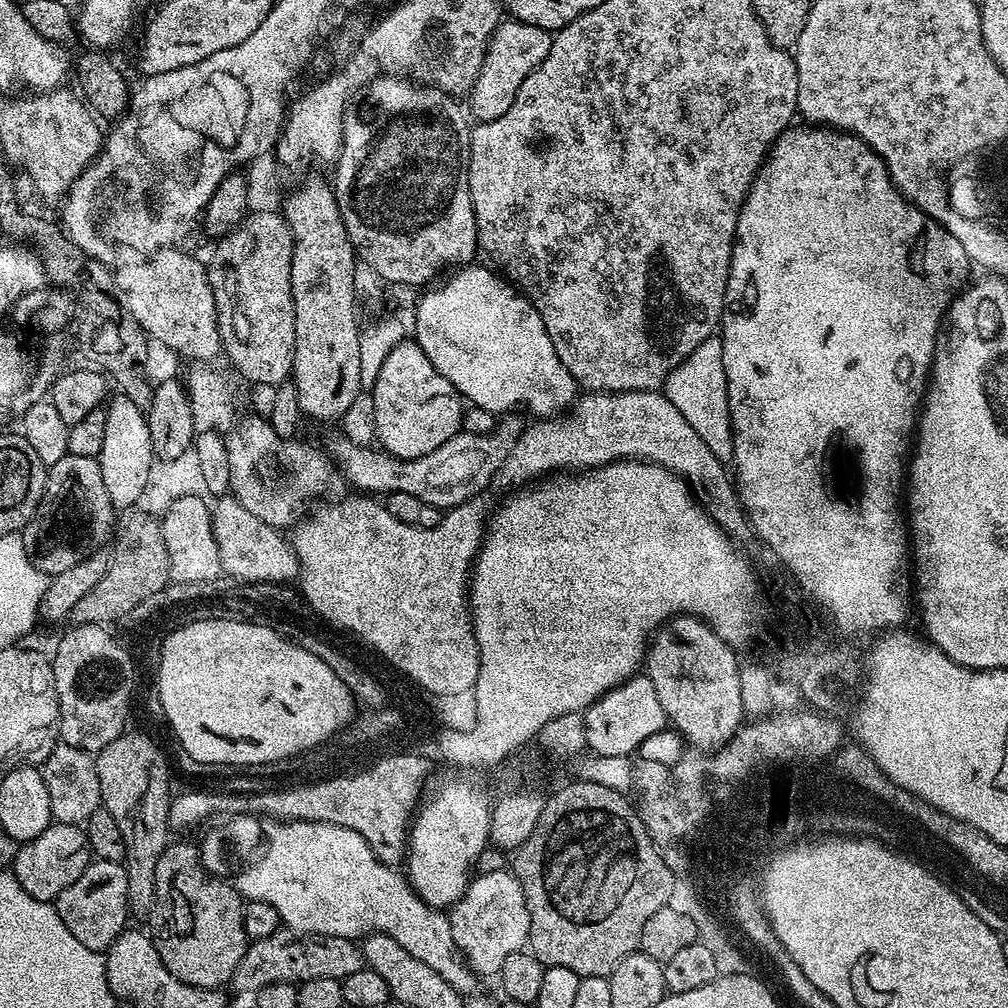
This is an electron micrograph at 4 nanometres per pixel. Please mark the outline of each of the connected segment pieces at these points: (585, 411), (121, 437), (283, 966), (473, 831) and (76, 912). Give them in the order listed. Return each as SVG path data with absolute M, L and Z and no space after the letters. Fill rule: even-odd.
M638 390L637 392L590 392L585 391L573 403L567 414L557 415L555 418L545 419L543 422L532 422L525 427L520 436L512 443L505 460L498 473L499 479L505 480L512 486L524 486L529 482L536 482L545 474L556 474L561 470L584 470L589 466L599 466L614 460L631 458L646 460L670 470L674 475L690 485L690 491L701 508L711 516L715 524L725 530L745 527L746 516L738 499L738 493L733 481L724 473L725 465L698 438L698 430L678 414L678 406L666 398L663 391Z
M120 394L112 405L106 408L106 438L98 457L102 482L113 505L132 504L143 497L148 482L148 468L154 459L150 446L150 430L145 409L134 406Z
M277 934L251 941L246 954L242 954L242 962L238 962L236 967L234 985L236 984L237 990L255 994L262 986L270 986L274 982L297 985L310 978L334 978L341 981L366 966L361 945L356 940L307 934L292 939L296 940L287 940L284 934Z
M464 780L442 785L415 813L408 833L406 875L431 908L448 910L464 897L476 860L489 847L491 817L490 800Z
M93 859L78 882L70 882L70 886L56 896L54 907L62 922L66 922L66 930L70 930L70 934L74 934L82 946L101 954L106 953L121 932L125 931L130 917L128 875L123 863Z

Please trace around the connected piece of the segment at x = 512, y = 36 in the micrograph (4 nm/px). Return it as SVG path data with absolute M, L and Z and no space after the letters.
M511 18L501 19L496 29L493 30L488 48L484 50L481 70L470 91L473 112L471 115L473 117L476 115L477 121L502 118L502 114L510 110L510 102L514 102L522 82L526 82L528 75L543 62L546 54L550 54L552 37L553 33L547 28L530 26L526 22Z

